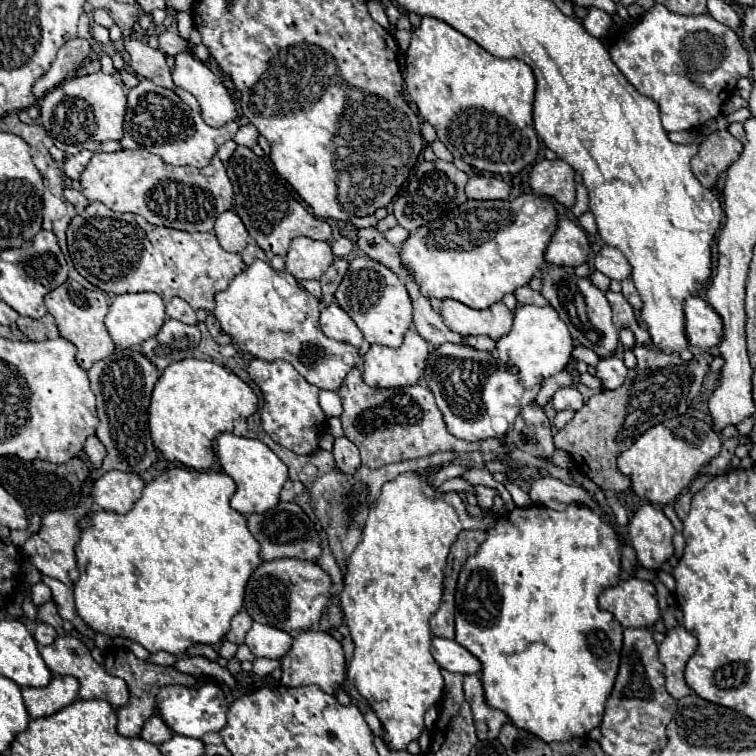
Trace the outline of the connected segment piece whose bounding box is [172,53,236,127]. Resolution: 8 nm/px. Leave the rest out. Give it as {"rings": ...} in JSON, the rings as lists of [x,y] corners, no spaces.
{"rings":[[[178,53],[172,71],[176,87],[190,91],[200,103],[200,115],[210,127],[222,127],[236,119],[236,105],[226,91],[220,77],[216,77],[204,63],[190,53]]]}

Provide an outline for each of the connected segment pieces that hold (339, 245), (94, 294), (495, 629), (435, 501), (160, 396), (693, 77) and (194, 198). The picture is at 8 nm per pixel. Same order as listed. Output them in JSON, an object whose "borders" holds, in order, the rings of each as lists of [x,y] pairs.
{"borders":[[[[338,237],[332,241],[332,253],[336,257],[350,257],[352,255],[352,241],[348,237]]],[[[68,279],[58,289],[50,291],[44,297],[44,303],[48,307],[48,313],[54,315],[60,337],[64,337],[76,345],[76,349],[78,349],[76,363],[82,369],[90,369],[96,361],[110,357],[110,353],[114,353],[114,343],[104,327],[104,317],[108,313],[108,301],[102,291],[88,291],[80,283]]],[[[534,505],[516,507],[508,515],[500,517],[492,529],[488,529],[486,541],[480,545],[474,557],[468,557],[466,565],[460,571],[458,589],[456,589],[456,641],[462,647],[466,647],[482,663],[482,687],[484,687],[486,703],[492,709],[504,711],[510,723],[518,725],[518,729],[526,729],[528,733],[534,733],[538,739],[546,743],[584,737],[592,729],[596,729],[602,721],[604,705],[610,695],[610,689],[614,687],[616,673],[618,673],[618,659],[620,659],[620,649],[622,649],[622,625],[614,619],[612,613],[604,613],[598,609],[598,595],[604,591],[604,587],[612,587],[620,583],[622,571],[620,571],[620,549],[618,547],[620,543],[616,539],[614,529],[588,507],[568,505],[564,511],[552,511],[552,509],[534,507]]],[[[404,473],[382,487],[382,495],[370,509],[364,523],[364,537],[348,559],[344,591],[340,593],[340,605],[344,611],[346,625],[350,629],[352,641],[356,645],[354,657],[348,663],[346,679],[354,685],[358,693],[370,703],[372,711],[382,723],[384,743],[388,749],[402,751],[418,739],[424,729],[424,713],[430,705],[438,703],[444,689],[444,679],[440,665],[430,653],[432,633],[428,629],[428,619],[438,611],[442,591],[444,591],[444,567],[458,533],[462,529],[488,529],[494,519],[484,521],[470,517],[462,505],[458,493],[440,495],[432,489],[424,477]]],[[[184,359],[178,363],[172,363],[164,369],[158,383],[154,385],[152,399],[150,399],[150,435],[154,441],[154,447],[168,459],[178,461],[192,469],[208,469],[214,463],[214,439],[222,431],[232,431],[232,423],[236,419],[250,417],[258,407],[256,393],[232,371],[226,367],[208,361],[208,359]]],[[[664,5],[652,7],[636,25],[622,31],[614,45],[610,47],[612,61],[624,73],[624,77],[642,93],[652,97],[660,105],[662,127],[672,131],[690,131],[702,127],[706,121],[718,117],[722,113],[724,101],[736,89],[736,81],[740,77],[748,77],[750,73],[750,59],[748,51],[742,47],[738,35],[710,15],[678,15],[668,11]]],[[[122,149],[116,153],[94,153],[80,177],[80,191],[88,201],[100,201],[120,213],[136,213],[148,223],[178,231],[212,231],[214,221],[232,209],[234,191],[226,169],[214,157],[204,169],[174,167],[144,149]]]]}

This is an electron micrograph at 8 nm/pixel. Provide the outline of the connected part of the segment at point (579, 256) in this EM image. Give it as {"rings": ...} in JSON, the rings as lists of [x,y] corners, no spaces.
{"rings":[[[558,219],[558,227],[546,247],[546,261],[554,265],[578,267],[590,257],[590,243],[580,225],[570,219]]]}

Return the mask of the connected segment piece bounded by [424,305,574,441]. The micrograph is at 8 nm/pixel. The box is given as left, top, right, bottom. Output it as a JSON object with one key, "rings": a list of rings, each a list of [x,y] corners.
{"rings":[[[522,305],[514,313],[510,333],[496,341],[492,353],[446,343],[428,355],[424,383],[444,413],[448,431],[456,439],[478,441],[504,437],[524,405],[534,403],[542,379],[560,373],[572,357],[574,341],[558,313],[546,307]]]}

